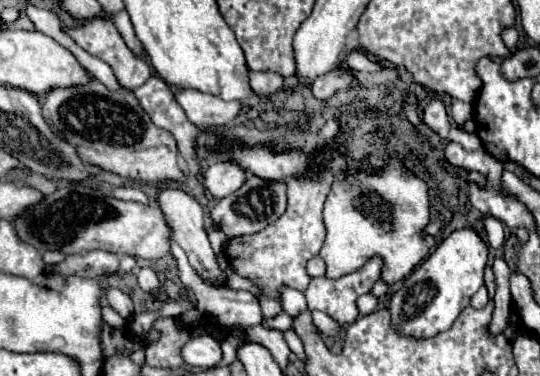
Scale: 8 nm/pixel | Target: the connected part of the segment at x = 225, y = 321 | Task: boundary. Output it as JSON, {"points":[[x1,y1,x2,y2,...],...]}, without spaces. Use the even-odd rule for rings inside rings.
{"points":[[170,240,170,252,178,262,178,270,180,270,180,280,184,286,190,286,194,290,196,296,196,308,204,314,214,316,214,320,222,326,222,328,234,328,234,326,256,326,262,320,262,312,260,312,260,304,258,298,250,292,234,292,230,286,208,286,204,284,198,274,194,272,194,268,190,268,190,262,186,260,186,252,182,252,182,248,178,248,178,244,174,244,174,240]]}

